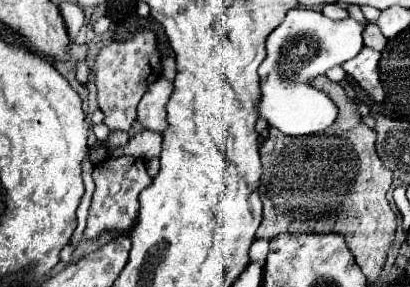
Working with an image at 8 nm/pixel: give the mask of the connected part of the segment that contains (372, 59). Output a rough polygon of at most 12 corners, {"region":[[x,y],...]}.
{"region":[[363,47],[341,65],[377,103],[379,79],[379,51]]}

